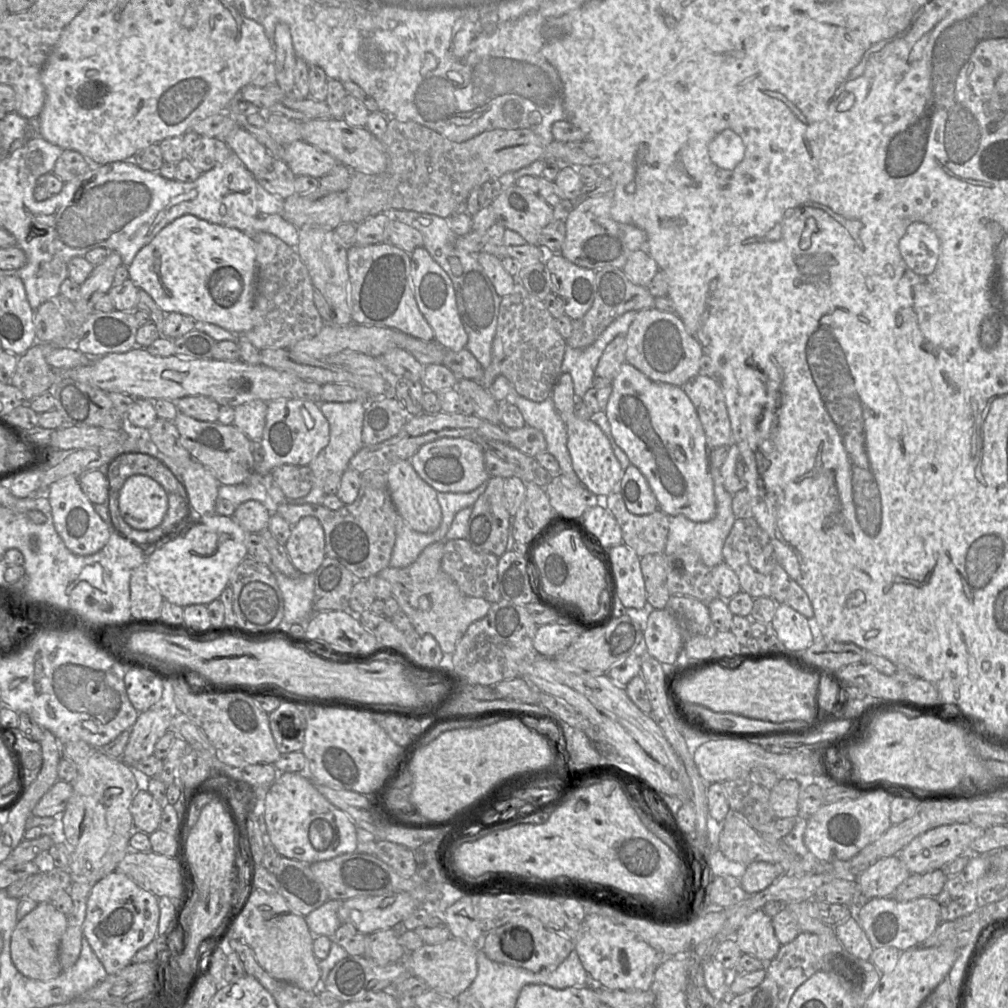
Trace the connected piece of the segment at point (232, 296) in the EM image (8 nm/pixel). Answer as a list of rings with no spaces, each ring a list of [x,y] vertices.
[[[186,214],[166,225],[138,251],[128,266],[128,273],[135,286],[145,291],[166,314],[185,314],[195,321],[212,323],[235,334],[253,327],[256,252],[251,234]]]

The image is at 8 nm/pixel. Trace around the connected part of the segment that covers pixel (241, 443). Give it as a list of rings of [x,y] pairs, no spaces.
[[[178,412],[174,424],[179,432],[181,444],[191,457],[205,466],[220,485],[237,485],[245,482],[254,472],[252,442],[233,424],[196,420]]]

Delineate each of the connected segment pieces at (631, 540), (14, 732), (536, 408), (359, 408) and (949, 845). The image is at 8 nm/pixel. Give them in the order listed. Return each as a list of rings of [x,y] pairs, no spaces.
[[[620,492],[607,496],[607,509],[614,515],[621,528],[623,543],[632,548],[639,557],[664,552],[670,516],[660,509],[648,515],[632,514]]]
[[[17,728],[7,730],[14,738],[14,751],[20,764],[22,785],[25,789],[35,781],[42,767],[41,745],[26,738]]]
[[[511,395],[509,400],[520,410],[526,425],[540,430],[546,440],[546,451],[552,454],[559,463],[560,473],[573,483],[581,483],[575,473],[567,448],[567,429],[552,397],[541,402],[529,400],[523,396]]]
[[[362,400],[350,402],[321,402],[319,408],[329,423],[330,439],[327,446],[308,464],[313,475],[312,488],[308,495],[299,499],[288,499],[283,491],[267,479],[267,490],[271,505],[280,504],[322,504],[326,496],[325,481],[331,474],[342,474],[349,467],[350,459],[362,448],[362,427],[366,404]]]
[[[956,823],[933,828],[913,839],[898,857],[911,874],[941,869],[958,856],[967,853],[971,843],[985,829]]]

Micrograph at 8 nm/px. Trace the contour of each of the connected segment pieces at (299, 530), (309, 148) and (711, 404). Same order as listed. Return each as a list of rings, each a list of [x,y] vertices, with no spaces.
[[[313,516],[301,518],[292,526],[284,547],[301,574],[314,574],[326,557],[325,535],[319,520]]]
[[[302,140],[286,146],[284,162],[296,177],[310,176],[317,179],[328,174],[338,164],[332,156]]]
[[[698,374],[682,388],[697,410],[709,448],[733,444],[725,395],[719,380]]]

